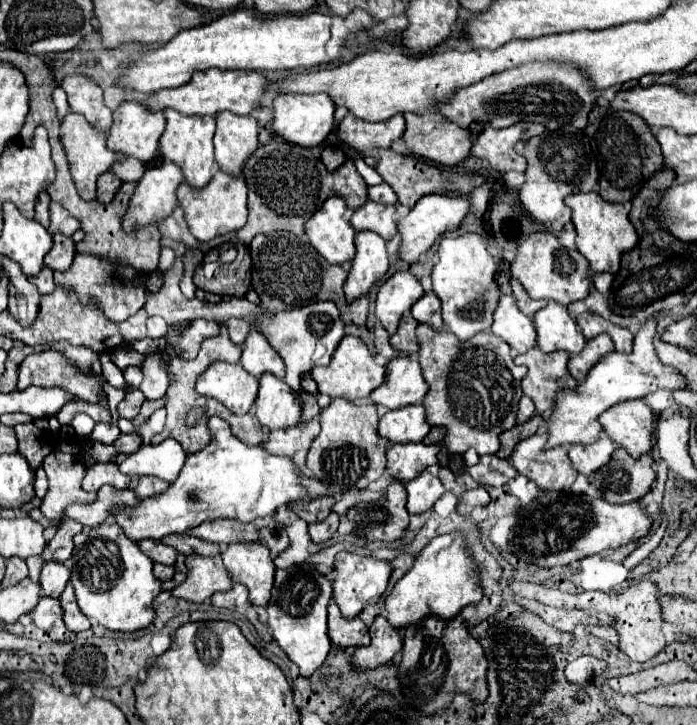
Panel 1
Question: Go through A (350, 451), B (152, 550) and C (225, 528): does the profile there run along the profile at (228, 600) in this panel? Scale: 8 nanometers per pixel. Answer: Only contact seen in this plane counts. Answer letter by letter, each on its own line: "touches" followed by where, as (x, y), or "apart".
A: apart
B: apart
C: apart

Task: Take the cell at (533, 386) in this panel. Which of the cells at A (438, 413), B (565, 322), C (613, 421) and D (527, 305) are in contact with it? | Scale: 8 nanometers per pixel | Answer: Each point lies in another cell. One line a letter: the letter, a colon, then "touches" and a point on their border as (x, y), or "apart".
A: touches (523, 377)
B: touches (553, 351)
C: apart
D: apart

